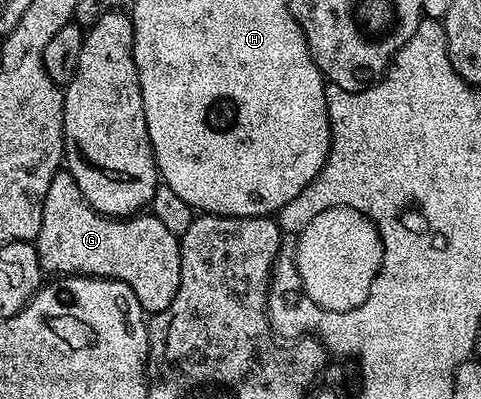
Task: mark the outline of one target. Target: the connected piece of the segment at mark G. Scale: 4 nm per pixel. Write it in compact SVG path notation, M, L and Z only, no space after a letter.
M65 168L59 169L58 174L52 176L52 184L48 184L48 196L44 196L44 212L40 216L40 232L32 245L47 275L111 278L123 282L136 292L136 300L140 300L142 309L150 316L168 308L180 288L179 235L168 232L168 228L149 212L139 212L128 218L110 218L96 212L88 200L84 200L84 192L76 188L76 180L72 180L70 171Z

